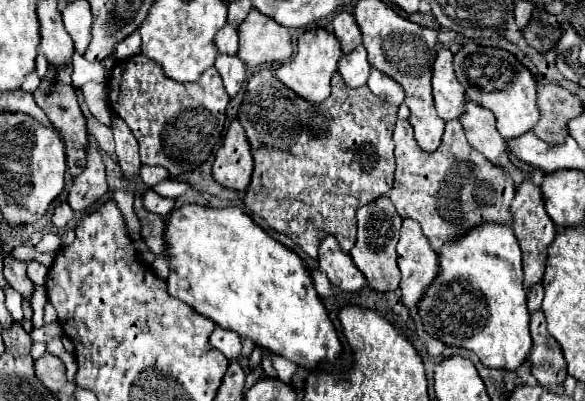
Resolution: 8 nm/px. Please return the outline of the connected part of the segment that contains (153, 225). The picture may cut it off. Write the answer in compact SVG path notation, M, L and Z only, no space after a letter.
M138 191L136 193L136 199L134 199L134 213L138 215L140 219L140 233L142 233L142 239L144 243L148 245L148 249L154 253L154 255L160 255L164 253L164 217L156 215L156 213L148 213L144 207L142 207L142 193Z

